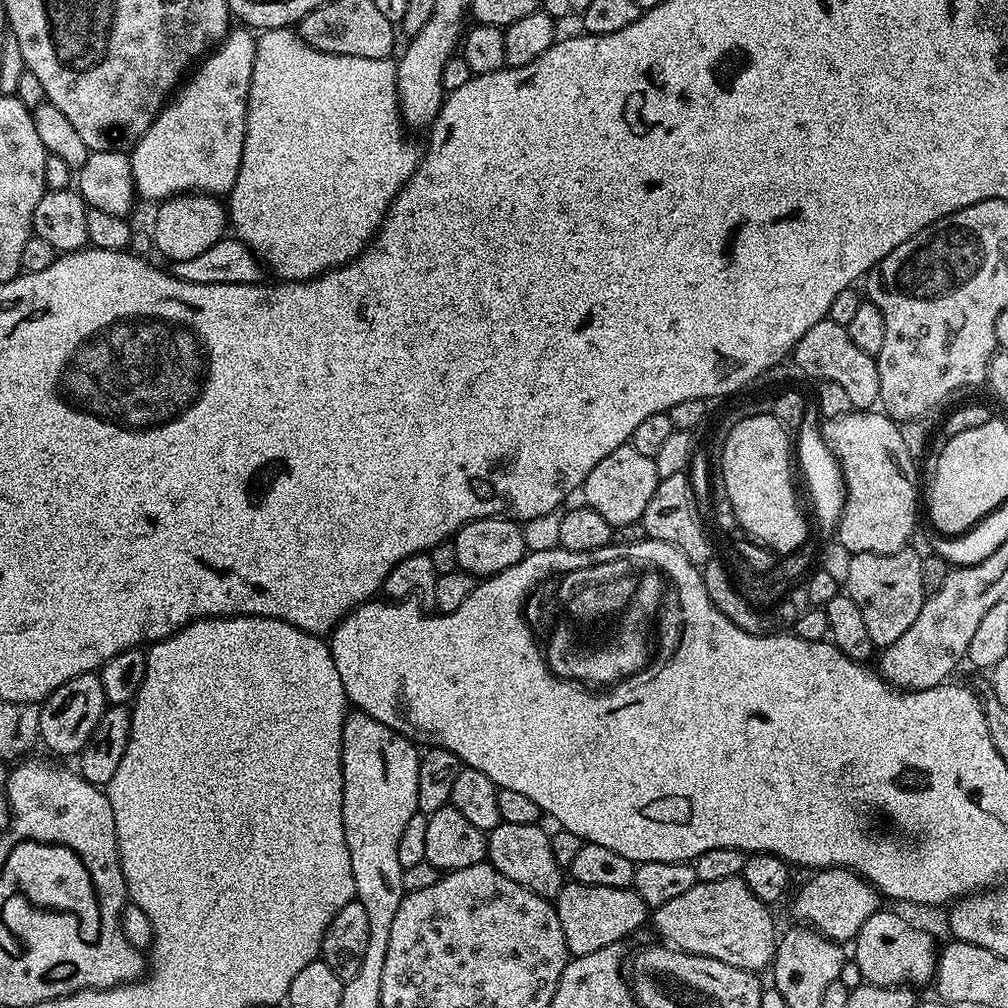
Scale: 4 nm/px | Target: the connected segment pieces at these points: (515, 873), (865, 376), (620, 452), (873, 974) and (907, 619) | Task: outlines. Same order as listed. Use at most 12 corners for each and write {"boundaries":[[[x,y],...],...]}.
{"boundaries":[[[539,823],[487,833],[487,863],[549,902],[566,883]],[[818,321],[796,344],[813,381],[838,382],[853,409],[880,399],[876,357],[847,327]],[[631,443],[606,454],[583,503],[613,528],[643,521],[660,482]],[[896,912],[862,922],[854,962],[863,983],[921,986],[938,944]],[[906,547],[858,552],[842,584],[873,645],[902,638],[926,599]]]}

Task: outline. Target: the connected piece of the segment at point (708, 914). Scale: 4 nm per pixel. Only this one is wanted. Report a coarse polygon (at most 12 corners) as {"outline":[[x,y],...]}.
{"outline":[[743,879],[654,909],[665,945],[747,972],[776,956],[773,909]]}

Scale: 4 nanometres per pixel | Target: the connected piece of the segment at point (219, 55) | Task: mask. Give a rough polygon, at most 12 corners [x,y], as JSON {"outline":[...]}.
{"outline":[[233,27],[130,152],[141,201],[232,191],[256,36]]}

